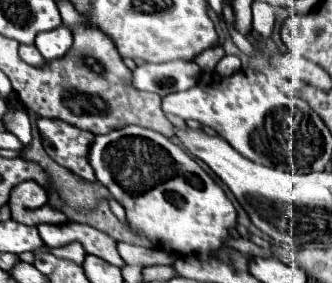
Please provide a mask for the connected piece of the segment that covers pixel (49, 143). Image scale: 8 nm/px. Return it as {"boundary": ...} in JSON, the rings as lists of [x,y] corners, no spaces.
{"boundary":[[[38,118],[36,126],[42,136],[42,146],[52,160],[70,172],[78,172],[86,180],[96,180],[92,166],[88,166],[88,146],[92,146],[94,138],[90,132],[52,118]]]}

